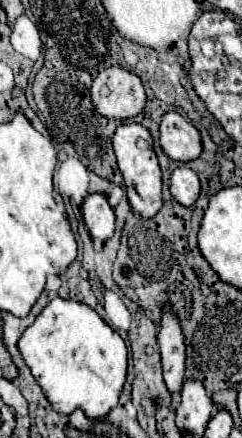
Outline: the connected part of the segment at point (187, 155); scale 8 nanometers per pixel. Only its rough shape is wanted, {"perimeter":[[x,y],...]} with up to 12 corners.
{"perimeter":[[178,112],[164,114],[166,156],[190,162],[202,154],[200,132]]}

